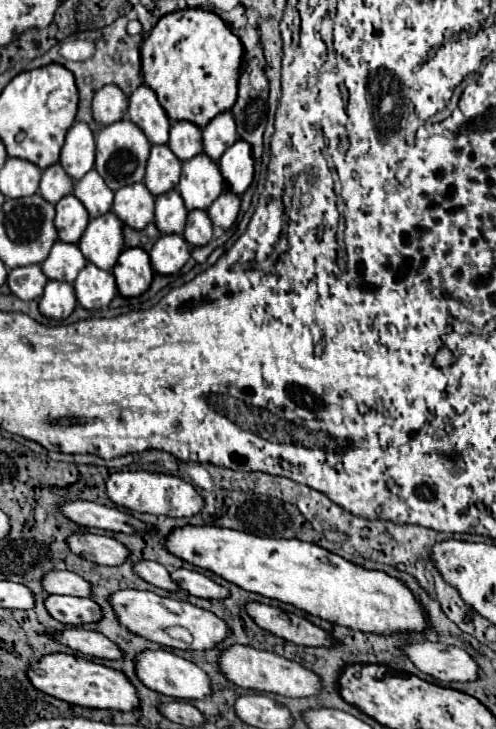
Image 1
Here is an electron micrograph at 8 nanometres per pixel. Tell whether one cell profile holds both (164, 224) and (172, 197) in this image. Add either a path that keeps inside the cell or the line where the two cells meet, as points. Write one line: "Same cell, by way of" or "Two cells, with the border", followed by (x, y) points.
Same cell, by way of (161, 219), (169, 208)

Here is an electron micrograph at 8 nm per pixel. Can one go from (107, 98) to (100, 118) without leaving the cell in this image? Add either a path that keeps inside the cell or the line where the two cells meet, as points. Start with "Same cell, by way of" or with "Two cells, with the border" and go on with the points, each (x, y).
Same cell, by way of (101, 108)

